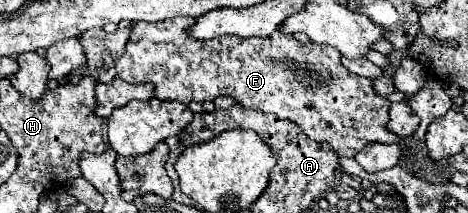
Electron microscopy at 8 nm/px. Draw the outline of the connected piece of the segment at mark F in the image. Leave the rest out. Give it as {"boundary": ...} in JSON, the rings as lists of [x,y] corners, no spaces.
{"boundary":[[[175,17],[161,23],[133,23],[131,35],[125,47],[125,55],[115,63],[117,77],[131,83],[131,85],[153,85],[153,97],[163,101],[179,101],[179,103],[203,103],[215,101],[217,97],[233,97],[243,107],[257,109],[263,113],[271,113],[279,119],[289,119],[297,123],[303,133],[317,141],[327,143],[339,157],[355,157],[367,143],[399,143],[399,137],[393,137],[387,131],[389,121],[389,101],[373,91],[371,79],[355,75],[341,65],[341,53],[329,45],[315,45],[305,43],[301,45],[295,41],[293,35],[285,35],[279,29],[271,33],[271,37],[253,37],[253,39],[239,39],[239,37],[217,37],[209,41],[195,39],[187,33],[187,27],[193,25],[193,19]]]}

